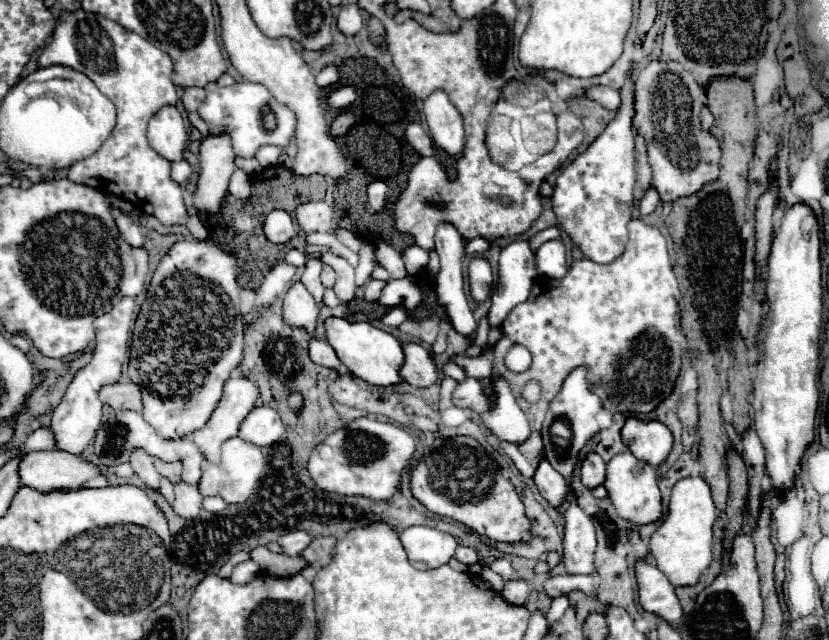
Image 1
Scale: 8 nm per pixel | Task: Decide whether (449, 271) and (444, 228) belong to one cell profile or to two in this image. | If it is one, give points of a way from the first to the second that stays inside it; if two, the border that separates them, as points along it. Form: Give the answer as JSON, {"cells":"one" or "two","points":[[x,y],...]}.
{"cells":"one","points":[[450,249]]}

